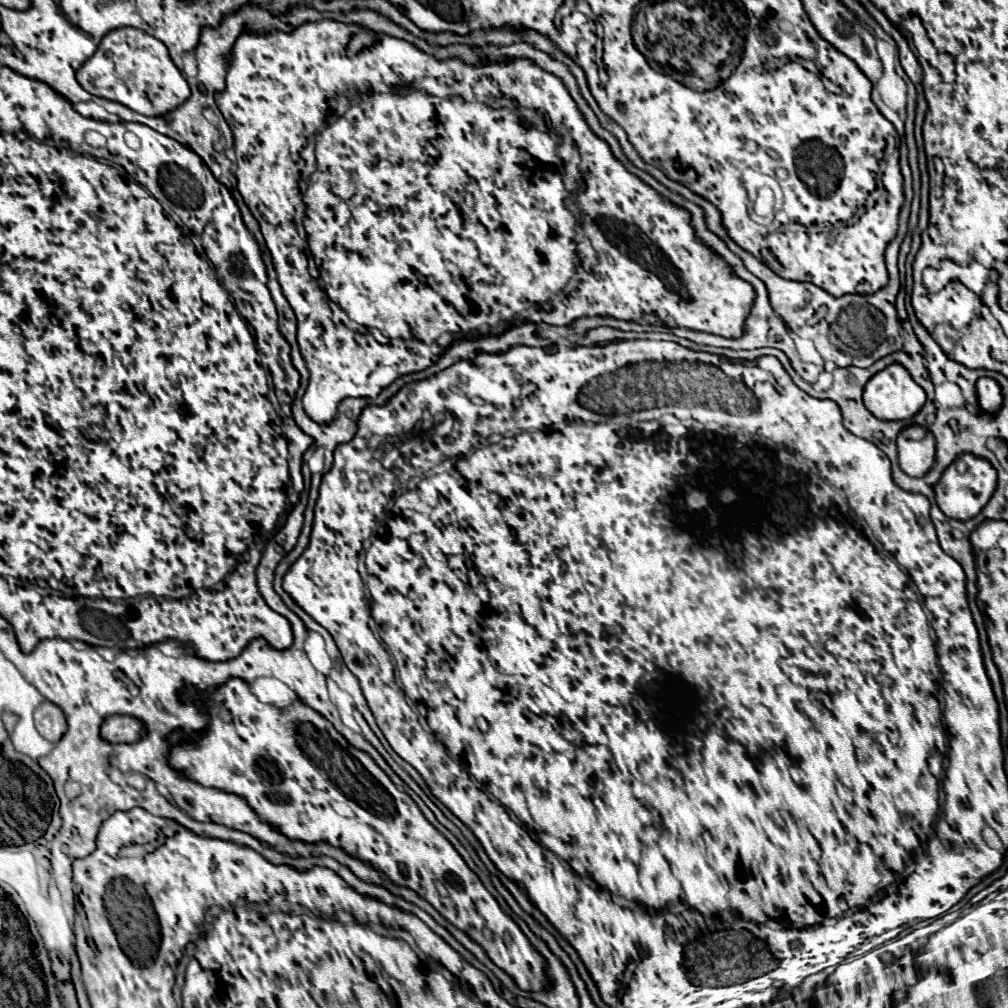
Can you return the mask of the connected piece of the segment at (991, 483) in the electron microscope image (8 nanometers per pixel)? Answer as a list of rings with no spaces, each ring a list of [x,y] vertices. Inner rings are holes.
[[[962,453],[958,459],[954,459],[946,471],[942,473],[942,477],[938,479],[936,487],[934,487],[934,495],[936,495],[936,503],[940,507],[940,511],[952,519],[972,519],[974,515],[978,515],[982,511],[982,507],[988,503],[988,499],[992,497],[994,489],[996,489],[996,469],[992,467],[992,463],[988,459],[976,457],[972,453]]]

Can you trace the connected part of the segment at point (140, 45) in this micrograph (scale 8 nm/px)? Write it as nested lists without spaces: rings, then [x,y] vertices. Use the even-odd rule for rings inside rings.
[[[136,27],[110,31],[96,53],[76,71],[76,81],[88,93],[122,103],[142,115],[164,115],[182,105],[190,95],[190,87],[172,63],[166,45]]]

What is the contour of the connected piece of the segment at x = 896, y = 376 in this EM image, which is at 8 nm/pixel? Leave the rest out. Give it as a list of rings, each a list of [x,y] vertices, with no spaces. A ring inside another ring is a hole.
[[[892,363],[868,379],[862,401],[878,419],[904,421],[922,409],[926,393],[902,365]]]

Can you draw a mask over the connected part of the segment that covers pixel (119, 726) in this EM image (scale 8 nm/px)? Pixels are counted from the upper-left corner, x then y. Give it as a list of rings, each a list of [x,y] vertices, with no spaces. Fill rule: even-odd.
[[[112,715],[104,719],[100,727],[100,737],[108,743],[134,743],[136,739],[140,739],[140,733],[142,723],[126,715]]]

